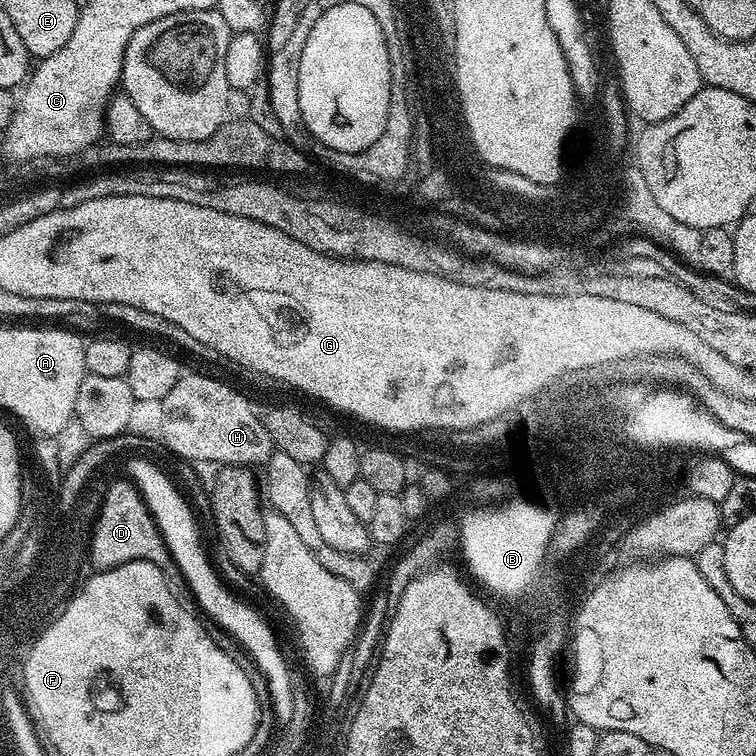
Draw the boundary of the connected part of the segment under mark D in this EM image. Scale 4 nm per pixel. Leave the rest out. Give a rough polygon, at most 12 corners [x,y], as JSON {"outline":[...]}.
{"outline":[[131,479],[107,485],[91,532],[96,572],[132,556],[180,567]]}

